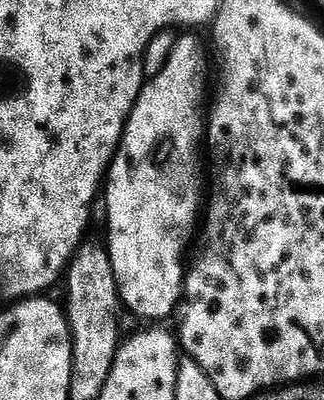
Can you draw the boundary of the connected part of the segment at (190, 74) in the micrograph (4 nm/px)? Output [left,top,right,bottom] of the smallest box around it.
[103,33,211,324]

